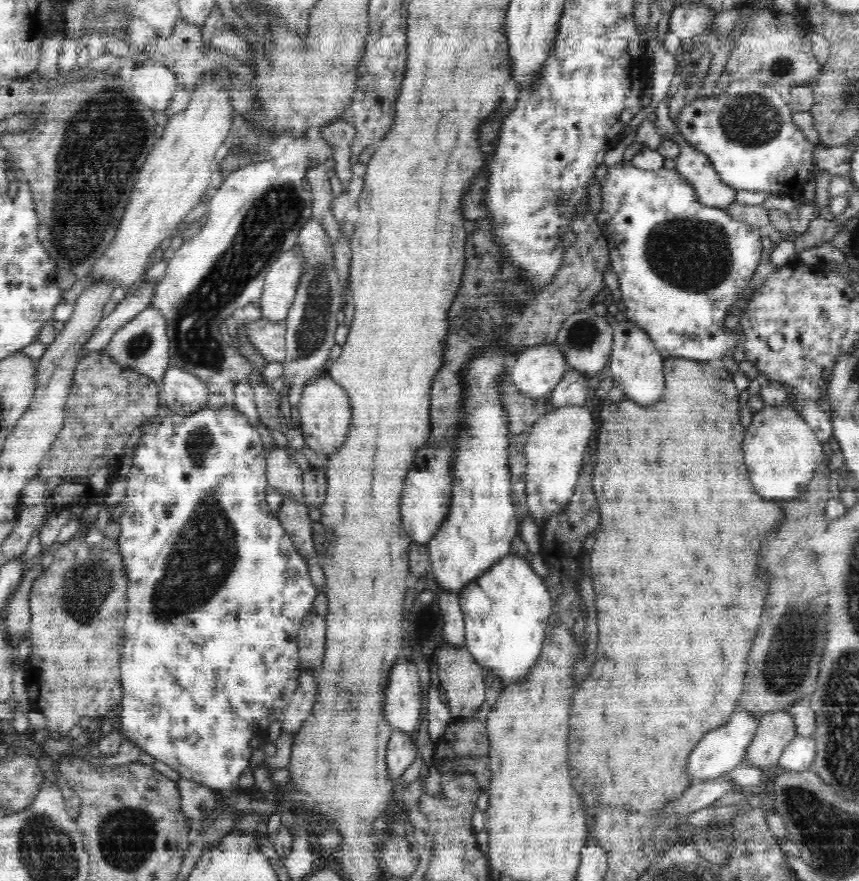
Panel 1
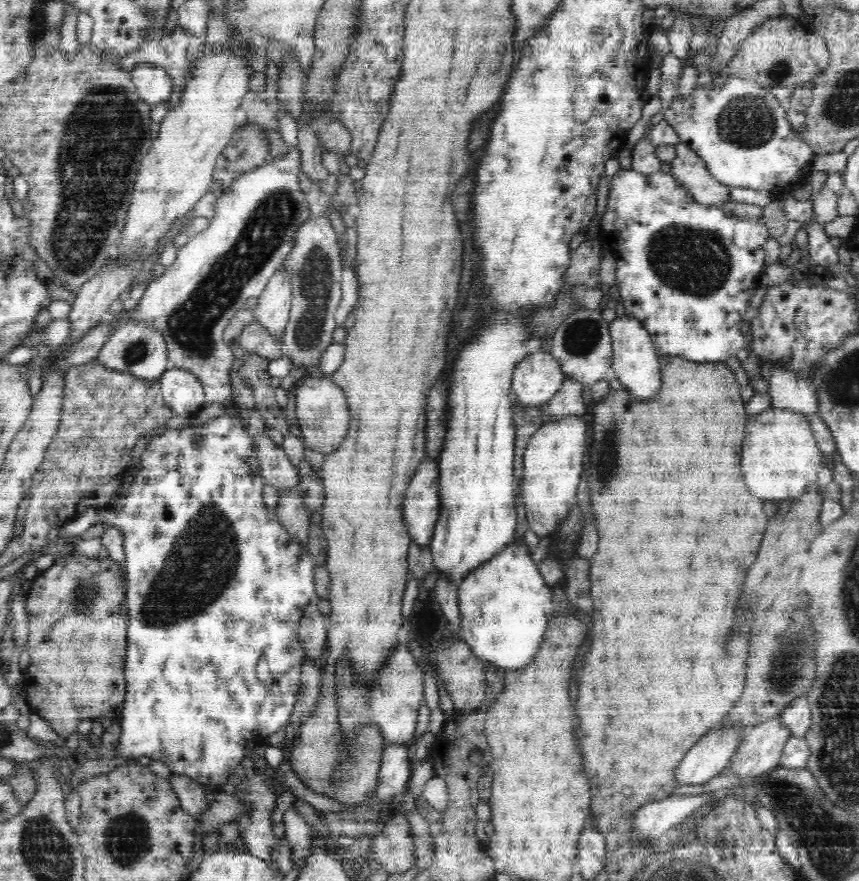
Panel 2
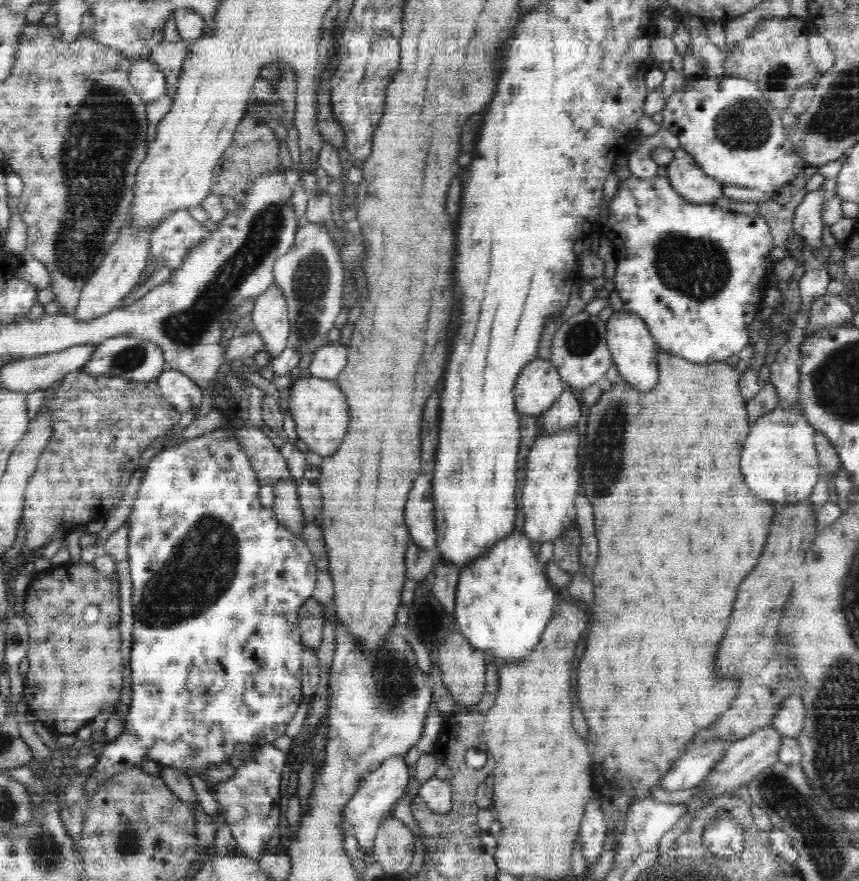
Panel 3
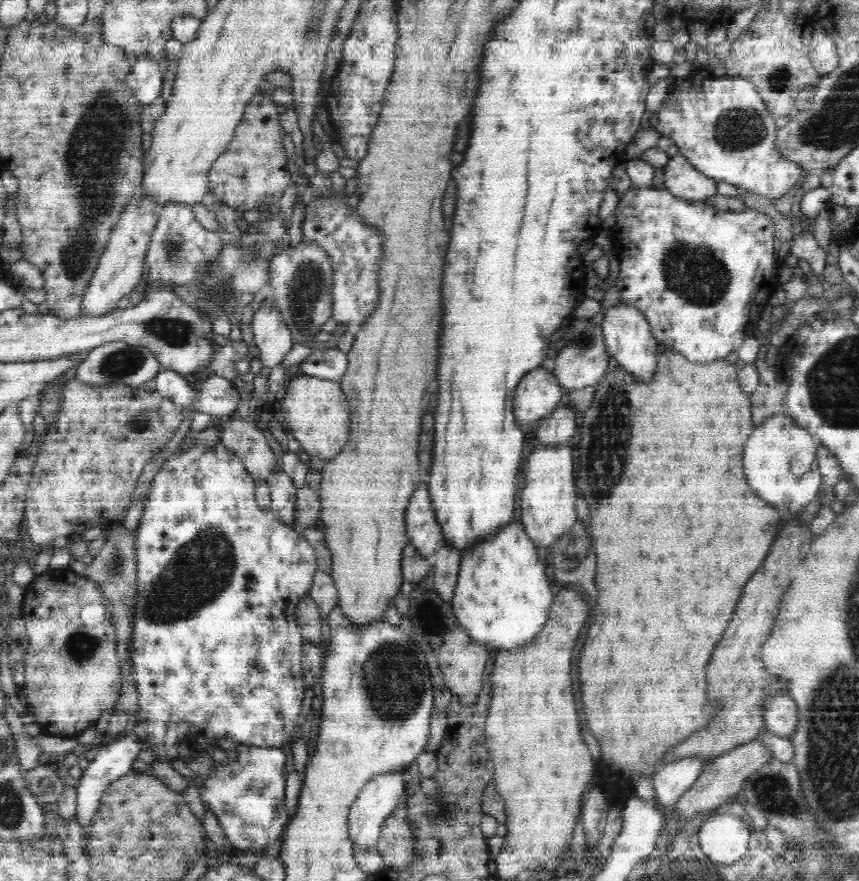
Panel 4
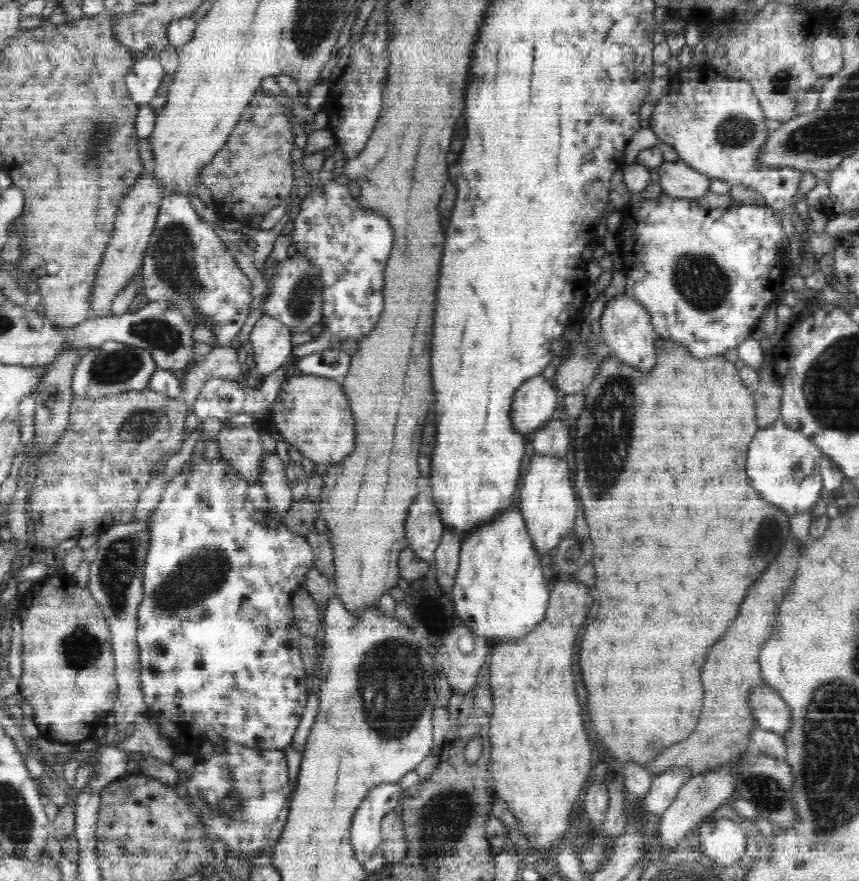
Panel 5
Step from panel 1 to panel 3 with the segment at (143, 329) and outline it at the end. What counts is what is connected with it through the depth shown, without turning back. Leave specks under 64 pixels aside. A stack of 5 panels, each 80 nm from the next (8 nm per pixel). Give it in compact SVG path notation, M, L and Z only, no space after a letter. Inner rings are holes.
M122 334L114 338L106 338L96 347L94 356L83 367L88 377L108 377L119 380L145 382L155 381L164 372L164 352L146 338Z

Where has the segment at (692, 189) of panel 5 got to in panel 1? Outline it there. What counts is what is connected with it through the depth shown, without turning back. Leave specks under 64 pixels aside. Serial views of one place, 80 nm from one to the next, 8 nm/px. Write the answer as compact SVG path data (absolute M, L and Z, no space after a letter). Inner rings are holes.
M680 133L671 140L680 147L674 169L695 187L700 202L719 210L735 202L737 189L722 182L707 154L687 144Z

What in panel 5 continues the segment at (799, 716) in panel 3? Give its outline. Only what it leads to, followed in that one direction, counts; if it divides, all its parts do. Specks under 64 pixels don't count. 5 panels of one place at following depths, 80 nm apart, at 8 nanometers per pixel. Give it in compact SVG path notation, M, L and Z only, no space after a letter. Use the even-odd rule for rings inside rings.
M755 689L751 694L750 707L760 728L778 734L785 733L790 728L790 707L774 689Z

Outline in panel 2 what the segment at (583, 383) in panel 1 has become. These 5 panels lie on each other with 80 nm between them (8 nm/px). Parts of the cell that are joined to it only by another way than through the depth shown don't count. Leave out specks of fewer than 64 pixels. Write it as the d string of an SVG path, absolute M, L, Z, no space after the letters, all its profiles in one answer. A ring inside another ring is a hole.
M572 379L564 380L561 392L552 396L546 404L546 417L562 415L580 415L585 414L587 409L587 399L584 387Z

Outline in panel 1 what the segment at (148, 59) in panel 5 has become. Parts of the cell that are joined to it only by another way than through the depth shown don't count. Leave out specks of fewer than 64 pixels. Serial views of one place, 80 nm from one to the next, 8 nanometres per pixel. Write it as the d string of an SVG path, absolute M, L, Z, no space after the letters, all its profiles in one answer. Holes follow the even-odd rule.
M144 62L136 65L131 83L136 98L150 111L164 111L176 90L176 75L160 63Z

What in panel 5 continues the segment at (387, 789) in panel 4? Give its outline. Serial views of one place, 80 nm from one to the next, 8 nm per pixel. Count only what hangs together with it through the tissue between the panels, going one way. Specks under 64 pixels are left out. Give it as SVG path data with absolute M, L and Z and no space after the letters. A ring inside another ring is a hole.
M382 782L380 786L372 786L368 796L360 802L351 822L351 844L360 865L379 850L382 817L392 812L403 798L404 791L398 782Z

